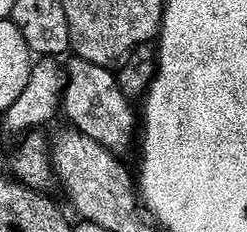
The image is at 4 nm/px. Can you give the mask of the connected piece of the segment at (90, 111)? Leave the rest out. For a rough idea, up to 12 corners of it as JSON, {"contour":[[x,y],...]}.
{"contour":[[74,57],[63,78],[68,125],[114,152],[139,120],[110,67]]}

